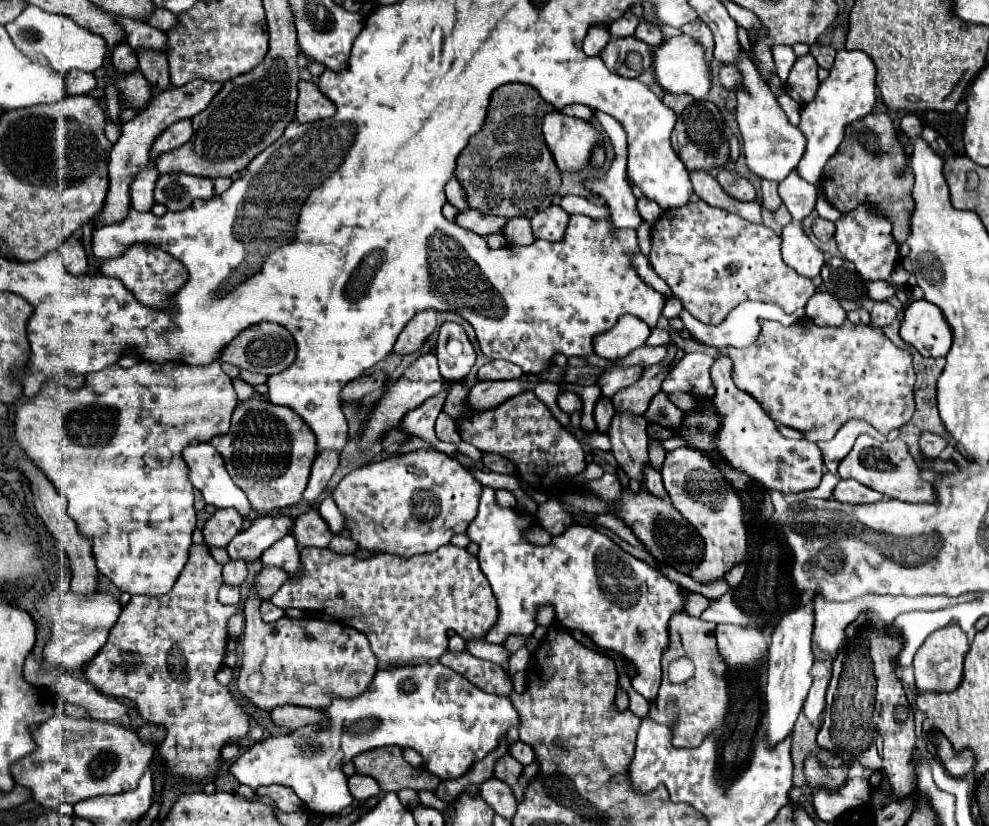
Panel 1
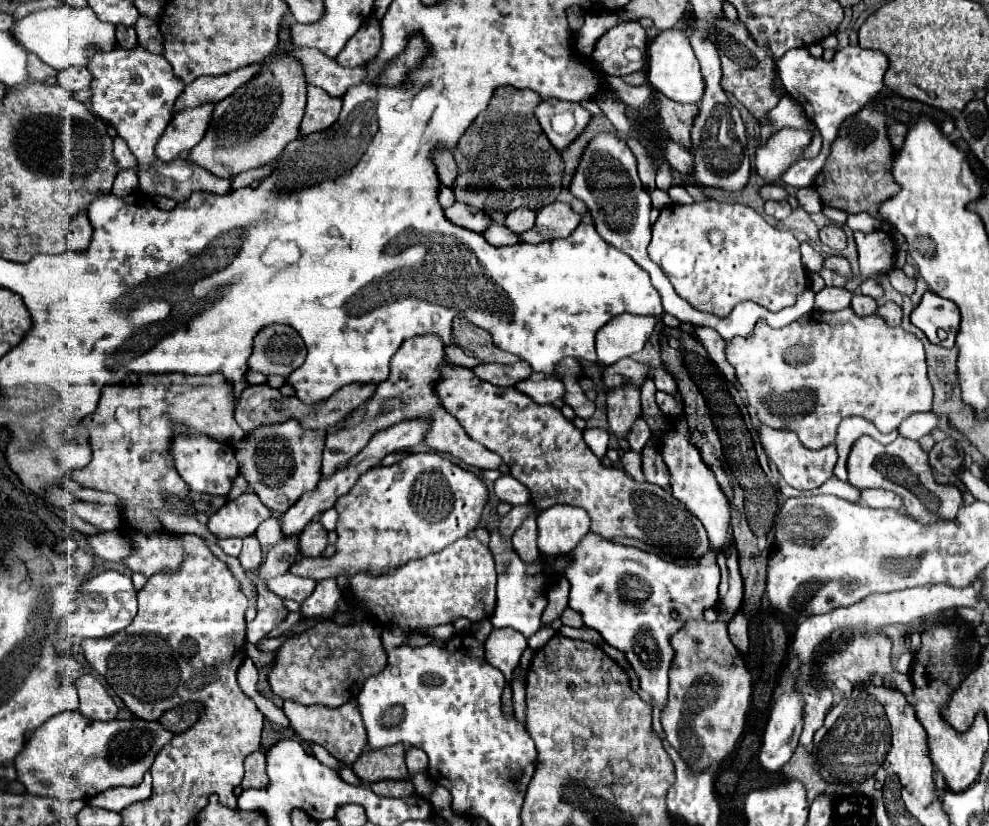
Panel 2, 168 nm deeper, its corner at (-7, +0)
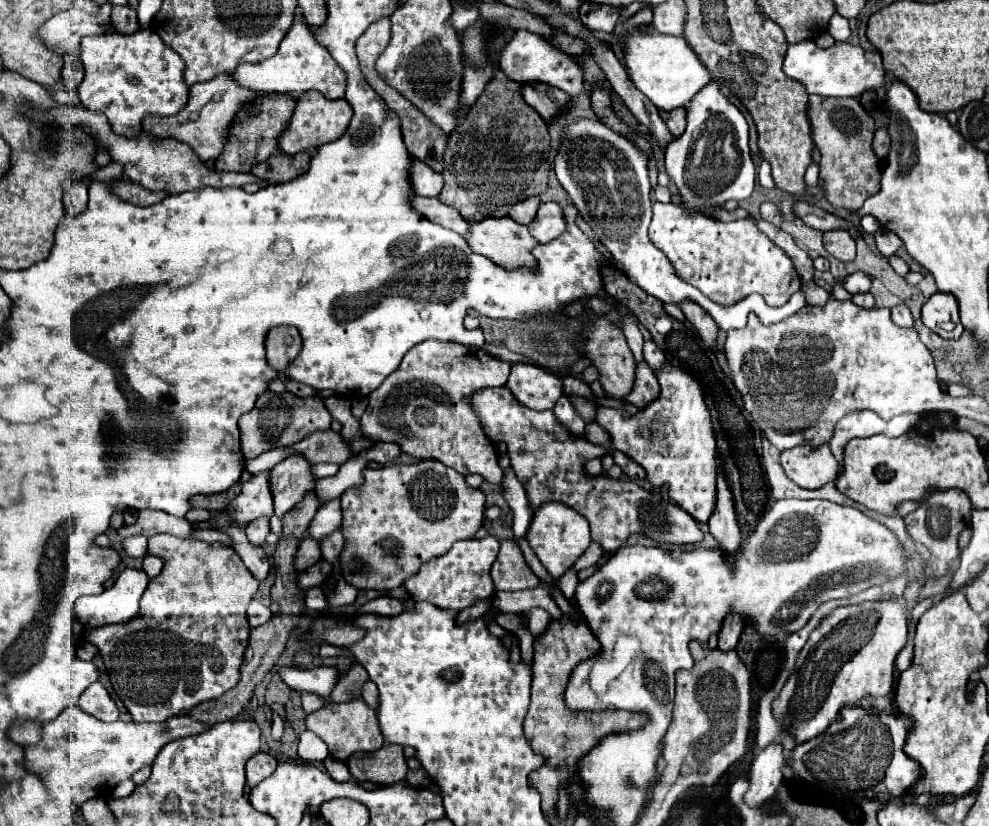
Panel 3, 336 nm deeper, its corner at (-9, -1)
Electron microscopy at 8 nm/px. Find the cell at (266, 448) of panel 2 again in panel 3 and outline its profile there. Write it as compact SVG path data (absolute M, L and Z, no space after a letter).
M291 453L289 457L283 459L283 463L277 463L271 469L269 487L271 487L271 493L273 493L273 501L275 501L275 515L283 517L283 513L293 509L305 497L305 493L309 493L315 487L315 477L311 473L311 463L307 463L307 459L303 455Z

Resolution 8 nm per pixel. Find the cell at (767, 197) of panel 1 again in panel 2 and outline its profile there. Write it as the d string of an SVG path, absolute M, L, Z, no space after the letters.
M769 200L769 202L765 202L765 214L773 216L777 220L783 220L783 218L787 218L791 214L791 204L787 200L785 202L773 202L773 200Z

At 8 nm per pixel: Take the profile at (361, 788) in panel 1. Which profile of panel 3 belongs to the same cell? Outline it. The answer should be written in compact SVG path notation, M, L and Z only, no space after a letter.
M327 757L323 763L325 763L327 773L329 773L335 781L349 781L349 779L351 779L349 767L347 767L343 761L337 761L337 759L333 759L333 757Z

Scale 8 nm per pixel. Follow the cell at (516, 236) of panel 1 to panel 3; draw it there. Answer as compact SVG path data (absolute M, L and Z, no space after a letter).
M531 197L531 201L521 201L519 205L513 205L511 207L511 213L509 217L513 221L517 221L519 225L531 225L531 221L535 219L537 215L537 209L539 209L539 197Z

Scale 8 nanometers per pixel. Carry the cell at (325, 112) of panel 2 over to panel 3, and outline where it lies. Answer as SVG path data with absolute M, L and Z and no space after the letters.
M305 91L297 99L297 109L289 121L287 131L283 131L279 143L283 153L299 153L305 149L317 149L319 145L331 143L341 137L341 133L347 129L347 123L351 119L351 105L345 99L325 99L319 91Z

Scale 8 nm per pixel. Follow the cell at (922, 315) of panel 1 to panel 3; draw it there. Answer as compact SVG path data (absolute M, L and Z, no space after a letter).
M933 293L927 303L923 305L923 311L921 311L921 321L925 327L929 327L931 331L943 331L939 329L941 323L953 323L955 329L947 333L947 339L959 339L961 333L963 333L963 327L961 327L961 321L959 321L959 307L957 307L957 301L953 295L949 293Z

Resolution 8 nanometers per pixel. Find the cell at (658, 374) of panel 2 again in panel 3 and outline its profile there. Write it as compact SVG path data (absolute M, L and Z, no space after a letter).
M649 339L649 341L645 341L645 345L643 345L643 355L645 355L645 361L647 361L647 365L655 371L655 373L659 373L661 369L663 369L663 361L665 361L665 357L663 357L663 351Z

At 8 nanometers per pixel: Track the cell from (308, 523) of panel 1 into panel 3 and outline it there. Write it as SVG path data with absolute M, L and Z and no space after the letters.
M305 537L305 539L299 543L297 555L295 555L295 567L297 567L297 571L303 571L303 569L315 565L319 559L321 559L319 541L313 539L313 537Z

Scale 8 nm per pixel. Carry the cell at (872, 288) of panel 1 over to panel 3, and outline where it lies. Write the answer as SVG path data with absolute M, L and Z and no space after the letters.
M853 273L845 277L843 283L849 293L867 293L871 289L871 277L867 277L865 273Z

